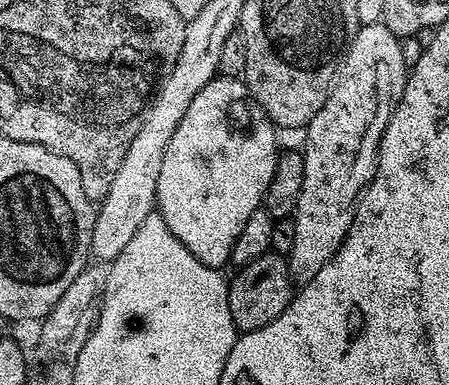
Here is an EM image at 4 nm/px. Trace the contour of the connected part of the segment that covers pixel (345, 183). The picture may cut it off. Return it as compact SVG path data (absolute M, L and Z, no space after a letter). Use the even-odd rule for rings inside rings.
M375 22L369 26L360 26L353 33L337 65L336 77L328 89L326 104L318 108L318 112L306 127L308 135L304 138L304 146L302 145L304 179L296 213L292 218L294 248L286 256L293 283L303 284L314 280L318 271L336 255L338 248L343 244L352 223L352 214L356 211L358 195L376 174L376 157L380 155L380 141L390 116L400 102L408 71L408 67L402 62L400 39L394 32L390 32L390 28Z

